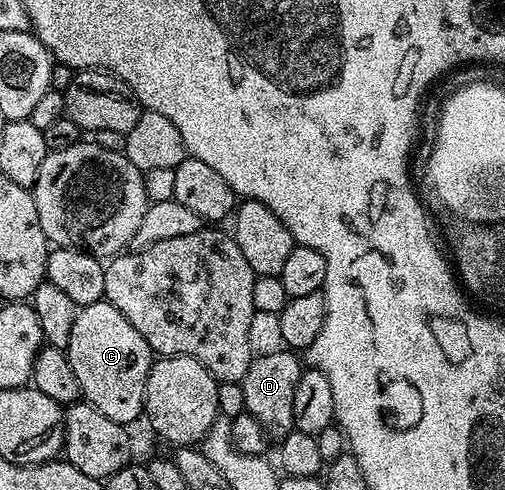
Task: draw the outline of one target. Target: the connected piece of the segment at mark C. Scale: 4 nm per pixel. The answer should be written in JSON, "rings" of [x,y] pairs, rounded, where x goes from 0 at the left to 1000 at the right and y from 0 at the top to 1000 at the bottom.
{"rings":[[[210,612],[164,627],[147,653],[131,716],[139,751],[154,767],[164,818],[218,857],[259,865],[285,845],[289,776],[305,737],[301,714],[281,694],[273,669]]]}

